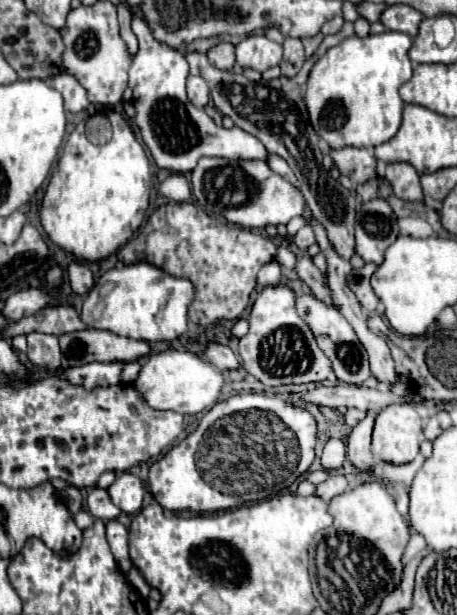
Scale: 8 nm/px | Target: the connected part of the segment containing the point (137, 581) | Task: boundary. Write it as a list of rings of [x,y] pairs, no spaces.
[[[132,568],[130,572],[128,572],[128,580],[130,580],[130,584],[144,596],[144,598],[148,598],[148,592],[150,592],[150,586],[146,584],[146,580],[140,576],[140,572],[136,572],[136,568]]]

